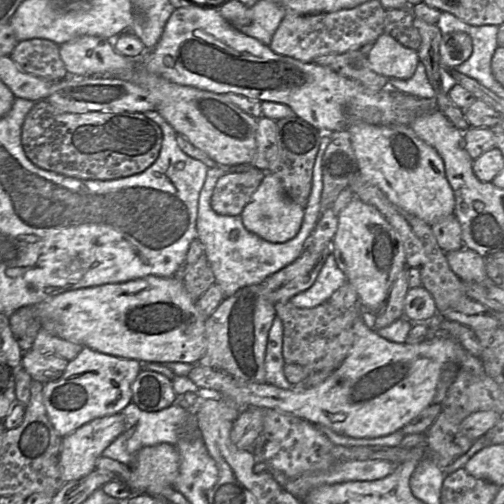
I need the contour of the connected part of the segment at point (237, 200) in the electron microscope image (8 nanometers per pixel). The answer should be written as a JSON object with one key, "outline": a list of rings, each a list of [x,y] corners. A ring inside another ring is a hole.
{"outline":[[[258,168],[221,176],[211,196],[211,208],[220,215],[238,216],[251,200],[266,172]]]}

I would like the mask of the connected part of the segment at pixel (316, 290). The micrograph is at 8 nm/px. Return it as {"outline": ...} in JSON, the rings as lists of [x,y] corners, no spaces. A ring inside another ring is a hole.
{"outline":[[[330,254],[313,285],[295,295],[290,302],[297,308],[314,308],[327,302],[331,295],[346,282],[345,274],[338,268],[333,254]]]}

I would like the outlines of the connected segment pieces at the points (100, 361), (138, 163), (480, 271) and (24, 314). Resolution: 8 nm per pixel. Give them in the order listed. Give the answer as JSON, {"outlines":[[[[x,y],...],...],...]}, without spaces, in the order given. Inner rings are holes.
{"outlines":[[[[83,347],[59,379],[43,385],[43,404],[55,431],[65,437],[82,425],[117,413],[132,402],[132,384],[142,369],[138,360],[120,358]]],[[[47,100],[34,103],[25,117],[21,131],[24,153],[34,165],[83,180],[113,180],[138,174],[155,162],[161,143],[160,127],[143,113],[66,113]]],[[[463,247],[448,252],[446,259],[454,274],[463,283],[479,283],[488,279],[486,260],[471,249]]],[[[23,306],[9,315],[11,333],[22,352],[29,351],[34,343],[41,323],[35,306]]]]}

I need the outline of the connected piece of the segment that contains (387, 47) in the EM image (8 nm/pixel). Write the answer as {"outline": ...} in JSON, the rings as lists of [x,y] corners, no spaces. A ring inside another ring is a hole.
{"outline":[[[381,34],[368,56],[370,67],[387,78],[410,79],[417,68],[418,52],[407,48],[389,34]]]}

